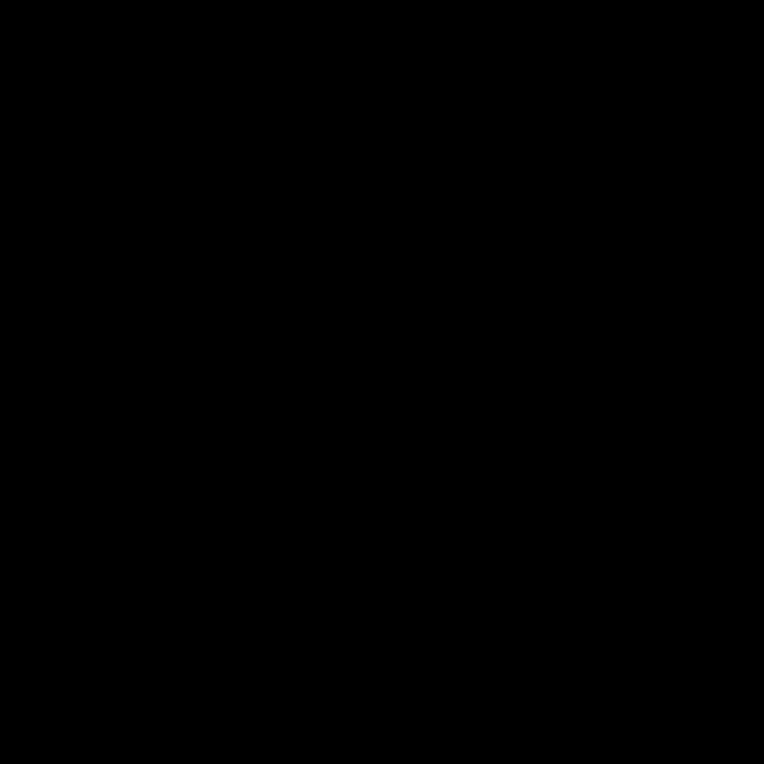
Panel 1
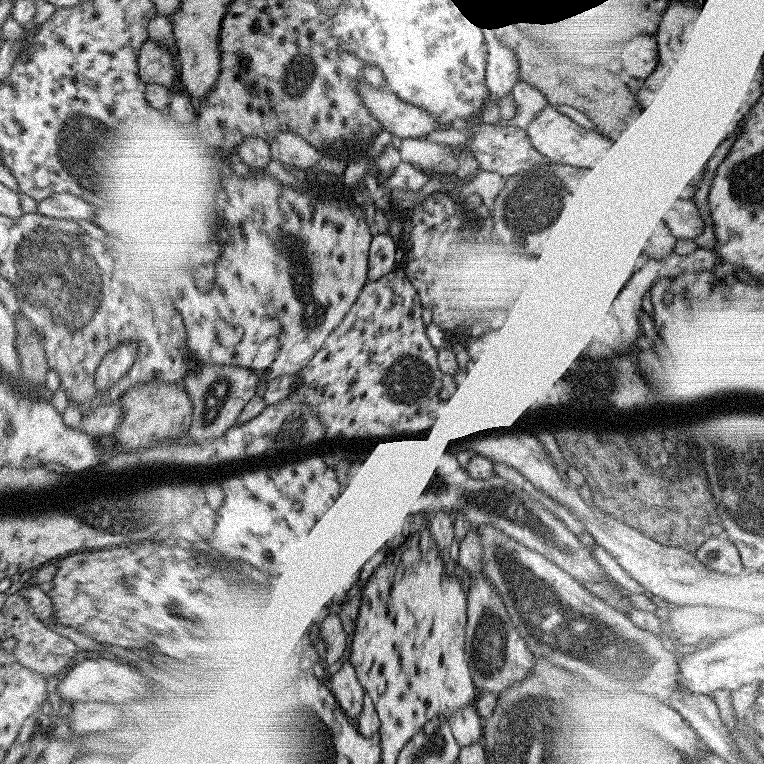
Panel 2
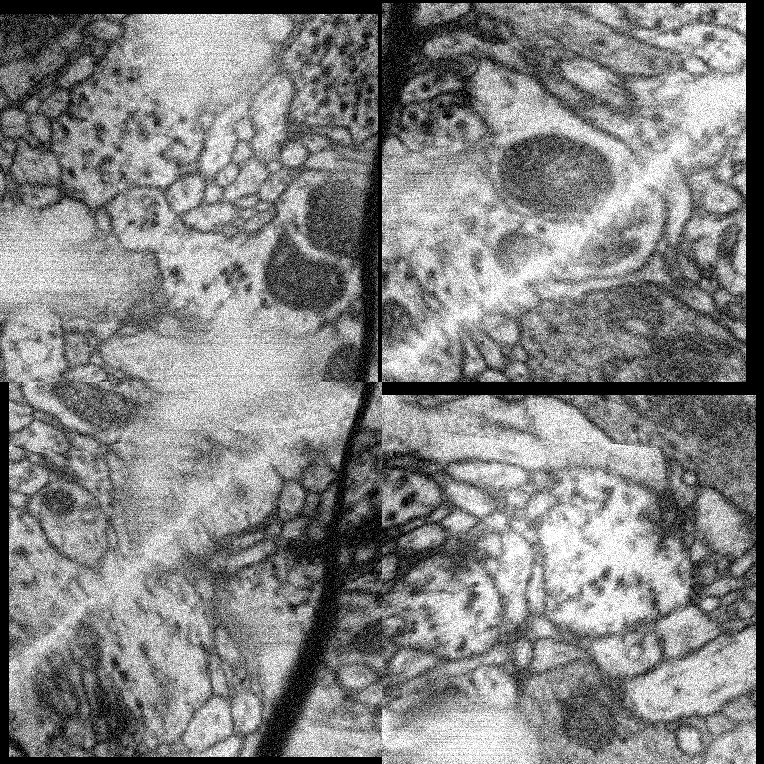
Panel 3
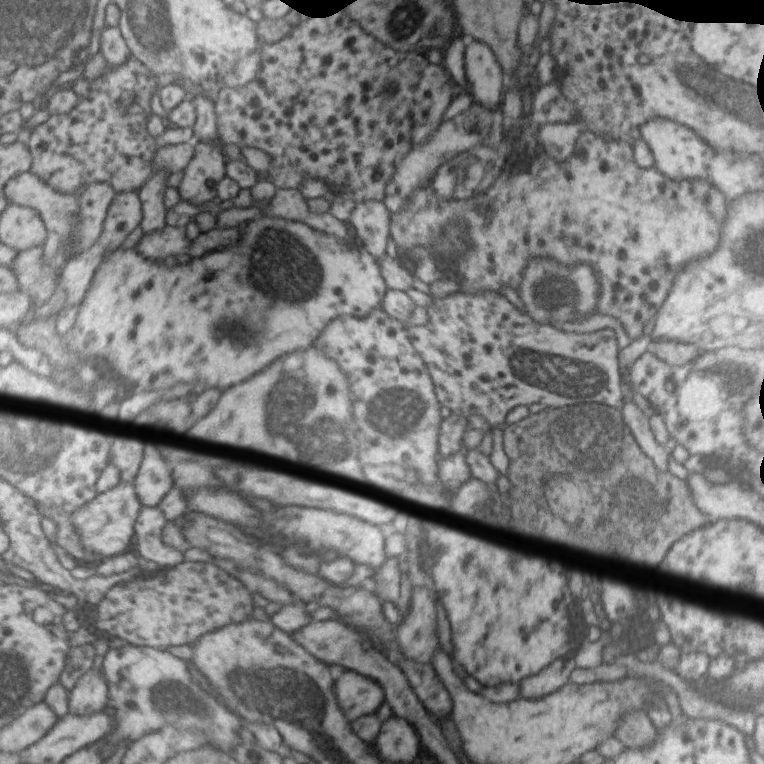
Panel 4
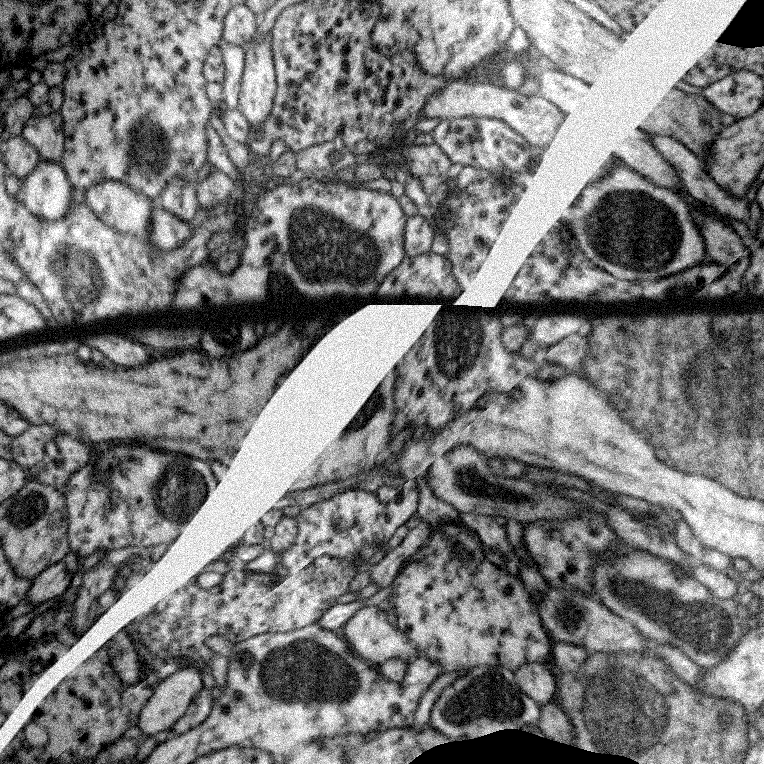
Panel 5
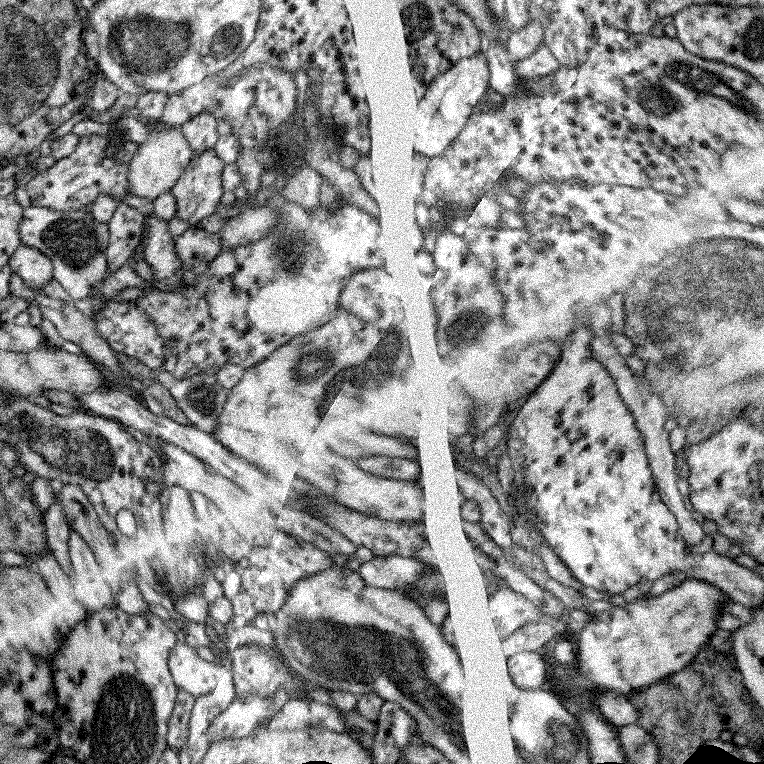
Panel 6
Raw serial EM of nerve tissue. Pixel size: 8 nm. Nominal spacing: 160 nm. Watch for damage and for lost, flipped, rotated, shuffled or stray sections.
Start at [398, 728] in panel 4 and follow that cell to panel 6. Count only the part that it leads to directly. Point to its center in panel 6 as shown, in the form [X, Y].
[527, 670]

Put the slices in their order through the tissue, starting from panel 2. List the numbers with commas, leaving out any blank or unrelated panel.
2, 5, 3, 4, 6

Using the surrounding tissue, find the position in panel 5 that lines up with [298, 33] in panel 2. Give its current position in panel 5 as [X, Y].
[339, 51]

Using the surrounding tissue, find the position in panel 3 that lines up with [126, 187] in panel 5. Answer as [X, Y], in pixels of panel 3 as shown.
[134, 197]

